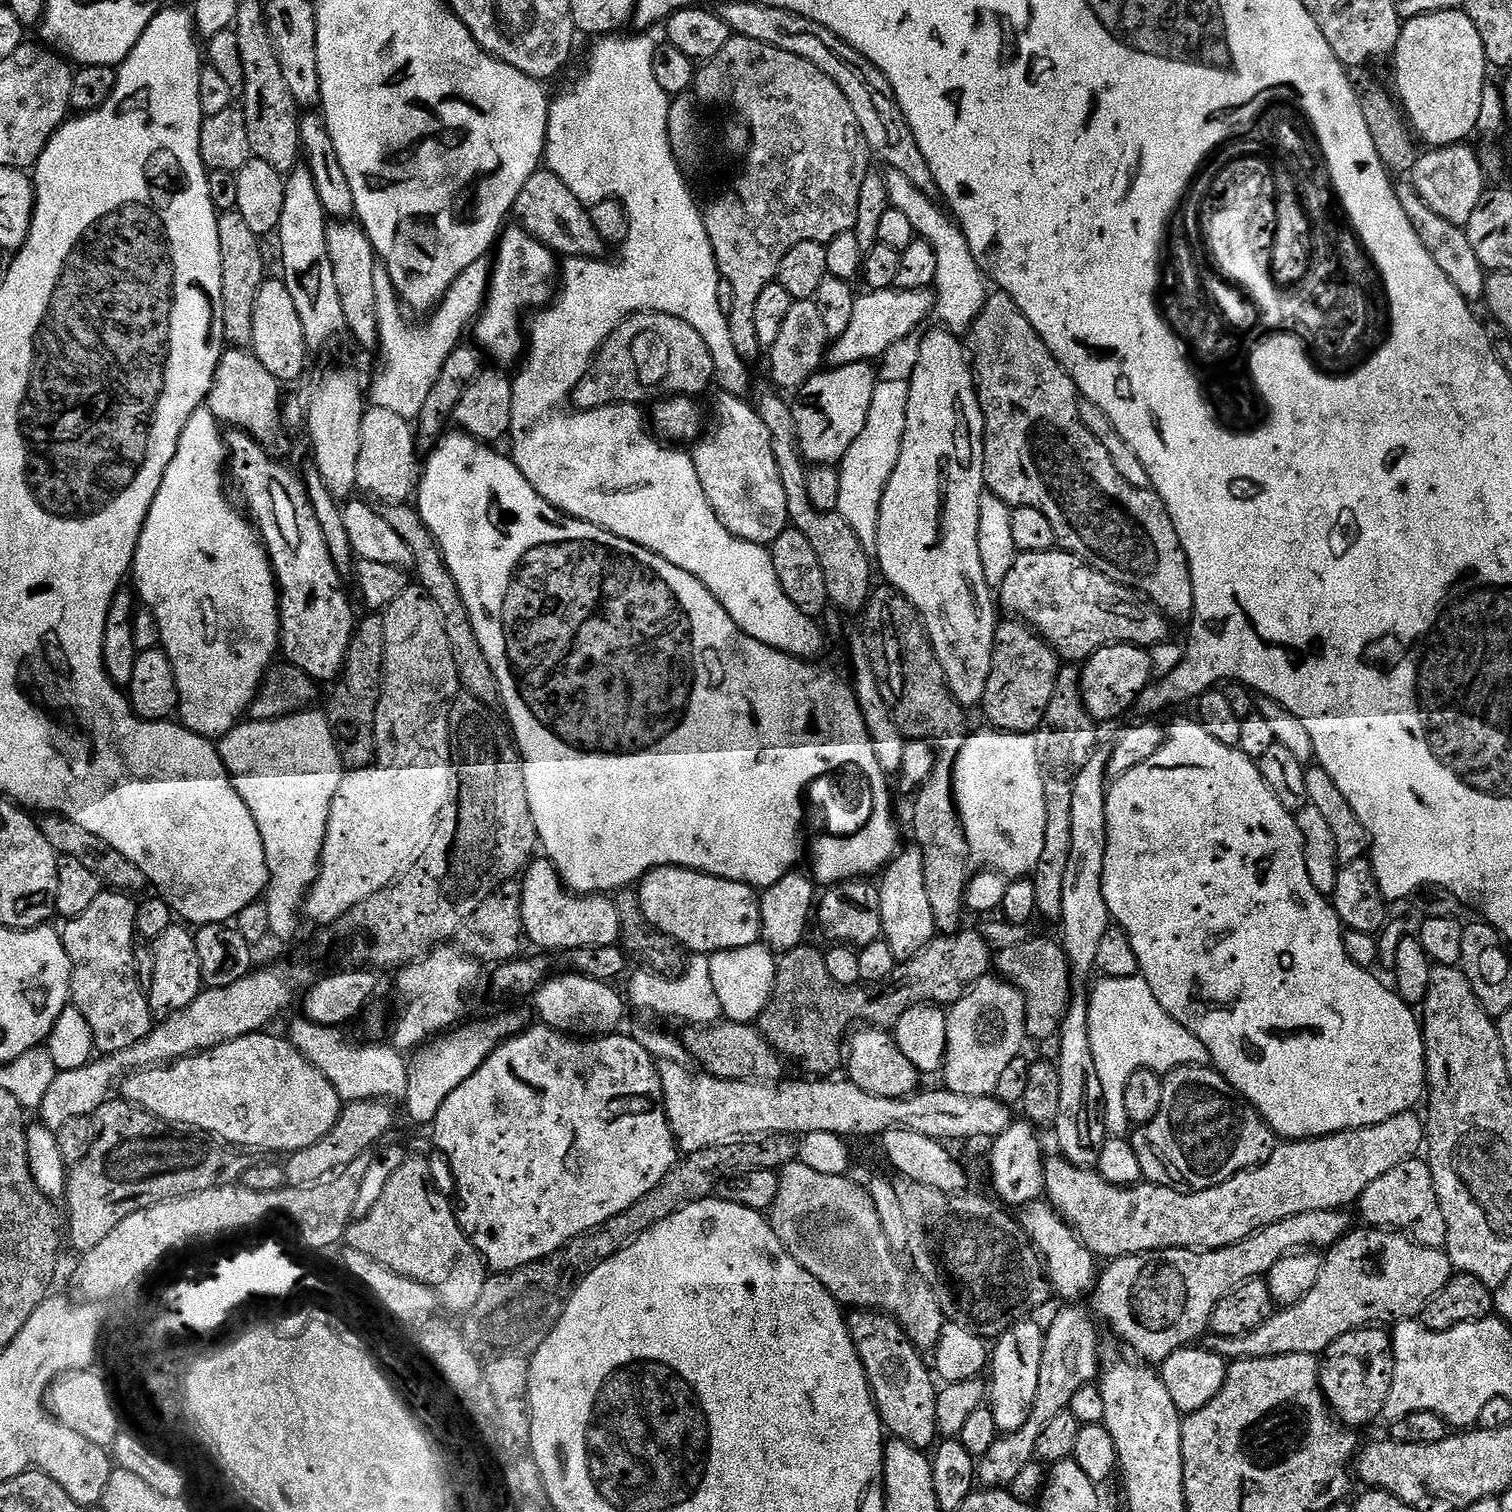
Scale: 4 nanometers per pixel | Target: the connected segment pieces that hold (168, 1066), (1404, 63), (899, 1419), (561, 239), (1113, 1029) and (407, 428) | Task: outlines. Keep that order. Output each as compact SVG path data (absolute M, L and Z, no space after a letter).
M263 1031L254 1032L250 1036L231 1040L217 1048L198 1052L195 1056L183 1056L180 1060L174 1060L159 1066L149 1066L139 1070L133 1070L123 1077L123 1099L127 1100L129 1104L136 1105L137 1108L145 1108L150 1114L154 1114L163 1120L168 1120L172 1124L193 1124L194 1127L211 1132L212 1135L223 1141L225 1145L235 1146L240 1150L272 1151L277 1154L286 1152L285 1154L293 1154L306 1147L314 1146L315 1143L318 1143L330 1131L336 1119L340 1117L342 1107L340 1095L336 1093L331 1082L295 1048L291 1040L285 1038L283 1035L280 1035L281 1037L264 1035L268 1034L265 1034Z
M1463 10L1431 12L1405 19L1395 60L1395 91L1413 133L1433 149L1467 141L1464 139L1476 132L1482 90L1490 72L1482 38L1478 38L1478 26L1470 22Z
M856 1310L847 1317L848 1332L856 1347L858 1358L866 1370L872 1387L872 1400L880 1415L880 1423L895 1439L921 1450L928 1450L937 1443L936 1394L933 1373L924 1365L921 1349L912 1345L912 1339L900 1323L887 1312Z
M537 170L522 186L522 194L518 194L514 216L517 216L519 227L524 228L536 240L542 242L552 252L564 258L581 256L584 260L595 260L603 257L606 245L602 234L594 227L592 213L574 194L570 194L570 186L558 178L558 174L547 170Z
M1137 974L1130 978L1100 978L1096 989L1090 992L1088 1001L1088 1029L1090 1030L1090 1046L1094 1054L1094 1066L1098 1070L1098 1082L1102 1082L1102 1098L1104 1099L1104 1130L1109 1137L1124 1138L1129 1135L1130 1121L1126 1114L1126 1078L1139 1068L1148 1068L1157 1074L1173 1072L1175 1068L1204 1066L1209 1063L1208 1051L1190 1030L1186 1030L1154 998L1154 990L1145 982L1144 977Z
M382 406L369 407L365 411L356 479L357 489L365 497L380 500L381 505L406 504L413 499L418 488L418 464L416 468L416 436L412 428L409 420Z

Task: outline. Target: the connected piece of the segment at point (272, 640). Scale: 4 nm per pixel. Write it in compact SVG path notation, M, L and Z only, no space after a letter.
M202 407L192 415L183 438L180 440L176 451L176 458L164 476L164 482L160 487L160 493L156 496L155 503L148 515L148 521L144 524L144 533L140 536L140 545L137 548L136 558L132 563L131 579L136 579L136 588L140 591L140 600L151 612L162 639L162 648L166 651L166 659L176 669L176 684L180 690L179 719L183 727L205 738L219 738L236 727L240 716L249 711L252 701L264 683L266 666L271 665L277 659L278 649L282 644L282 596L278 591L278 577L274 571L274 565L269 557L268 549L262 543L262 537L255 527L248 525L249 517L239 512L230 501L224 497L224 452L226 456L226 436L222 431L220 421L214 418L214 414L208 407Z

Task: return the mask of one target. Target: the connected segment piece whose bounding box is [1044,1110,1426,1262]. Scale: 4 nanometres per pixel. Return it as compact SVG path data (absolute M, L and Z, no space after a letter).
M1409 1110L1398 1114L1394 1118L1386 1118L1386 1122L1375 1124L1374 1126L1366 1126L1365 1128L1352 1128L1349 1132L1335 1132L1333 1136L1319 1136L1316 1140L1297 1140L1295 1142L1280 1142L1277 1143L1274 1154L1270 1154L1270 1158L1266 1163L1259 1164L1256 1168L1250 1168L1246 1172L1240 1172L1236 1176L1231 1176L1226 1182L1222 1182L1213 1188L1204 1188L1200 1192L1191 1190L1177 1190L1175 1188L1163 1188L1160 1184L1150 1184L1141 1182L1131 1186L1121 1186L1119 1184L1111 1184L1101 1178L1099 1172L1090 1168L1079 1168L1076 1164L1071 1164L1069 1160L1064 1159L1059 1154L1049 1155L1044 1162L1044 1196L1047 1203L1055 1208L1058 1215L1066 1221L1071 1228L1076 1231L1076 1235L1080 1240L1092 1251L1092 1255L1097 1258L1103 1258L1105 1261L1111 1262L1117 1260L1119 1256L1137 1256L1143 1252L1161 1252L1167 1248L1195 1248L1197 1250L1207 1250L1209 1248L1225 1248L1231 1244L1242 1242L1242 1238L1246 1238L1250 1234L1254 1234L1258 1229L1270 1226L1276 1220L1285 1220L1291 1216L1298 1214L1306 1214L1307 1212L1317 1212L1318 1210L1333 1210L1343 1209L1344 1204L1355 1205L1360 1199L1360 1195L1366 1190L1366 1186L1370 1186L1370 1182L1374 1182L1374 1178L1382 1178L1382 1174L1386 1174L1386 1170L1394 1170L1394 1166L1398 1166L1402 1162L1413 1159L1417 1155L1416 1152L1425 1147L1426 1144L1426 1124L1423 1119L1416 1117L1415 1111Z

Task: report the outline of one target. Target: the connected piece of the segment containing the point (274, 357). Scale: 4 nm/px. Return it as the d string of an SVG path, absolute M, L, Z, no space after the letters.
M265 279L258 290L258 302L254 306L254 338L251 351L274 374L274 378L281 382L296 380L308 368L308 347L306 330L303 329L303 320L294 304L290 290L286 290L283 279Z

